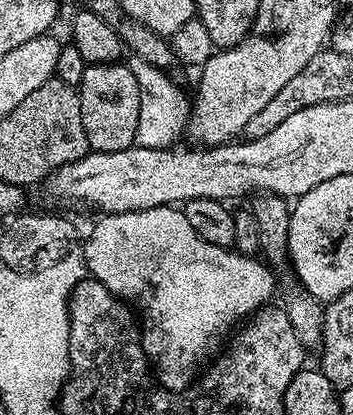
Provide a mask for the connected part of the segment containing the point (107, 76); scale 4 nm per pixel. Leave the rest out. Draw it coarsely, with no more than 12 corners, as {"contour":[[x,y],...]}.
{"contour":[[128,64],[88,65],[77,98],[86,146],[134,148],[141,113]]}

